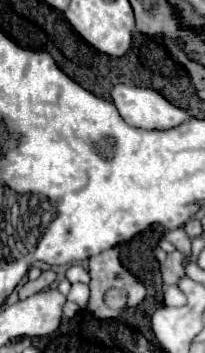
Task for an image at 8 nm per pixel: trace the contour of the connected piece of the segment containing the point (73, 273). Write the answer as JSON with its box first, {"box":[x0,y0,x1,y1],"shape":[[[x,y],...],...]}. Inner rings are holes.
{"box":[66,265,88,283],"shape":[[[70,265],[68,271],[66,271],[66,279],[68,279],[70,283],[76,283],[76,281],[88,283],[88,273],[86,273],[80,265]]]}

